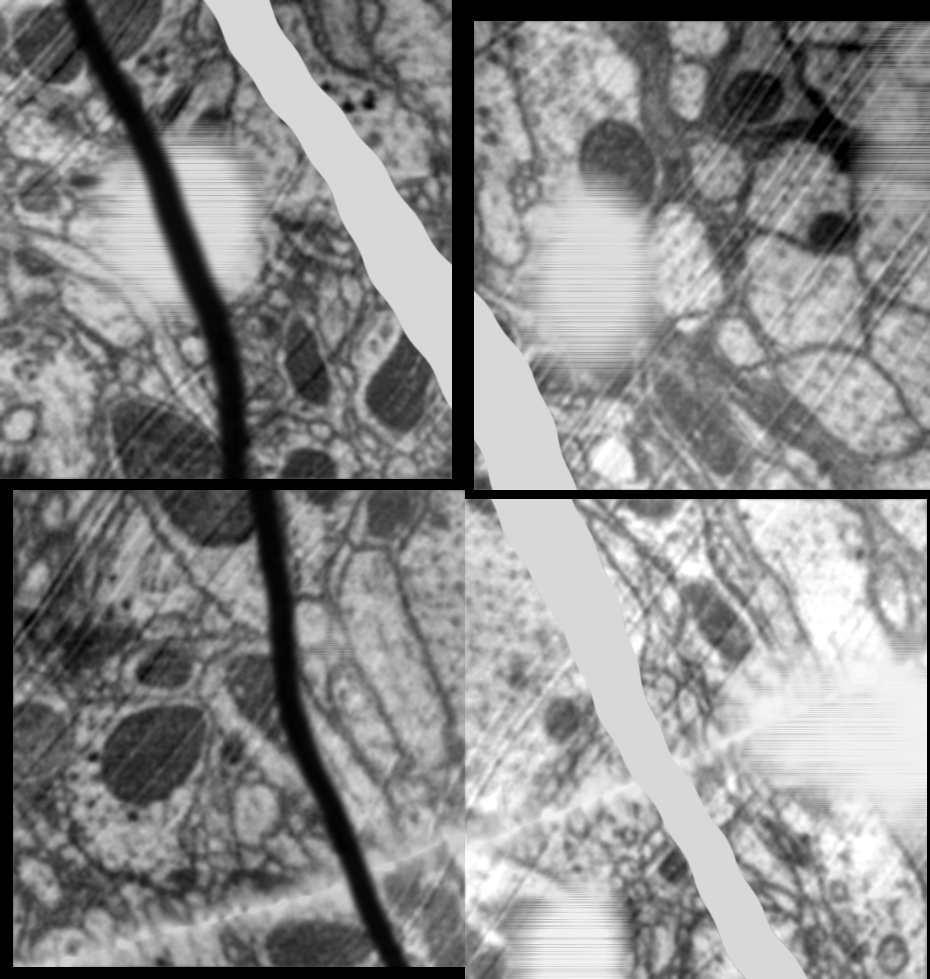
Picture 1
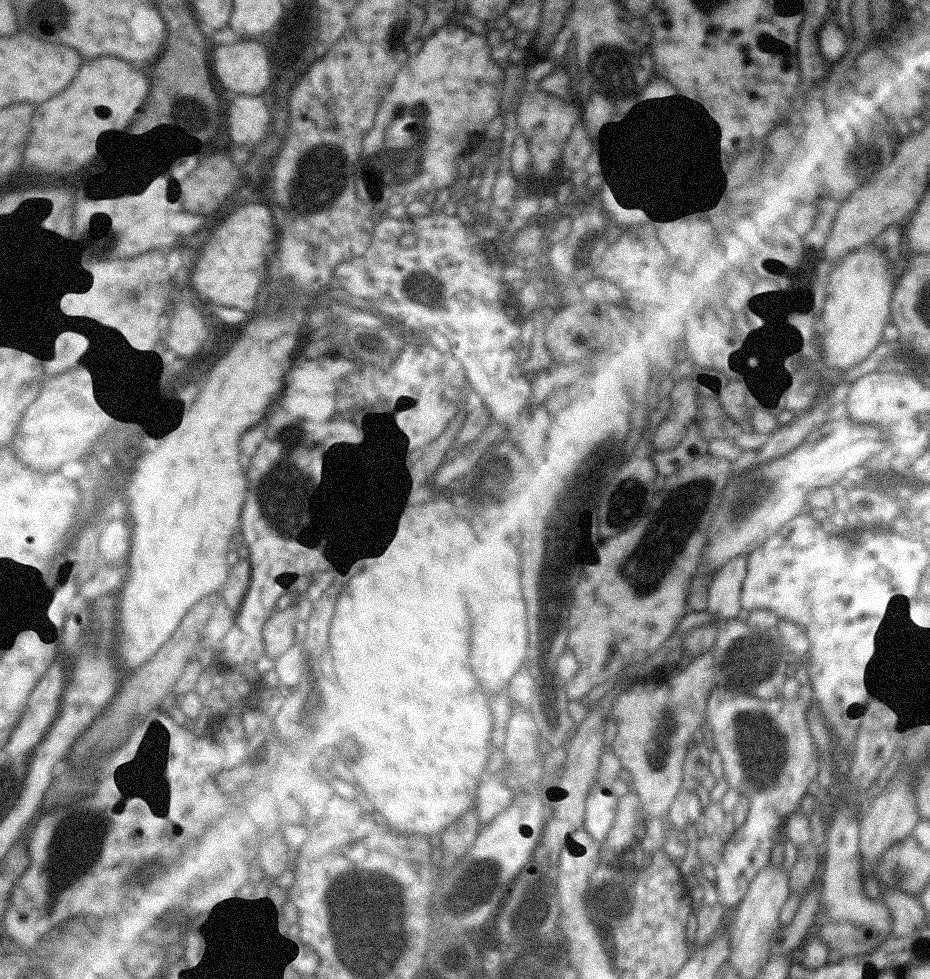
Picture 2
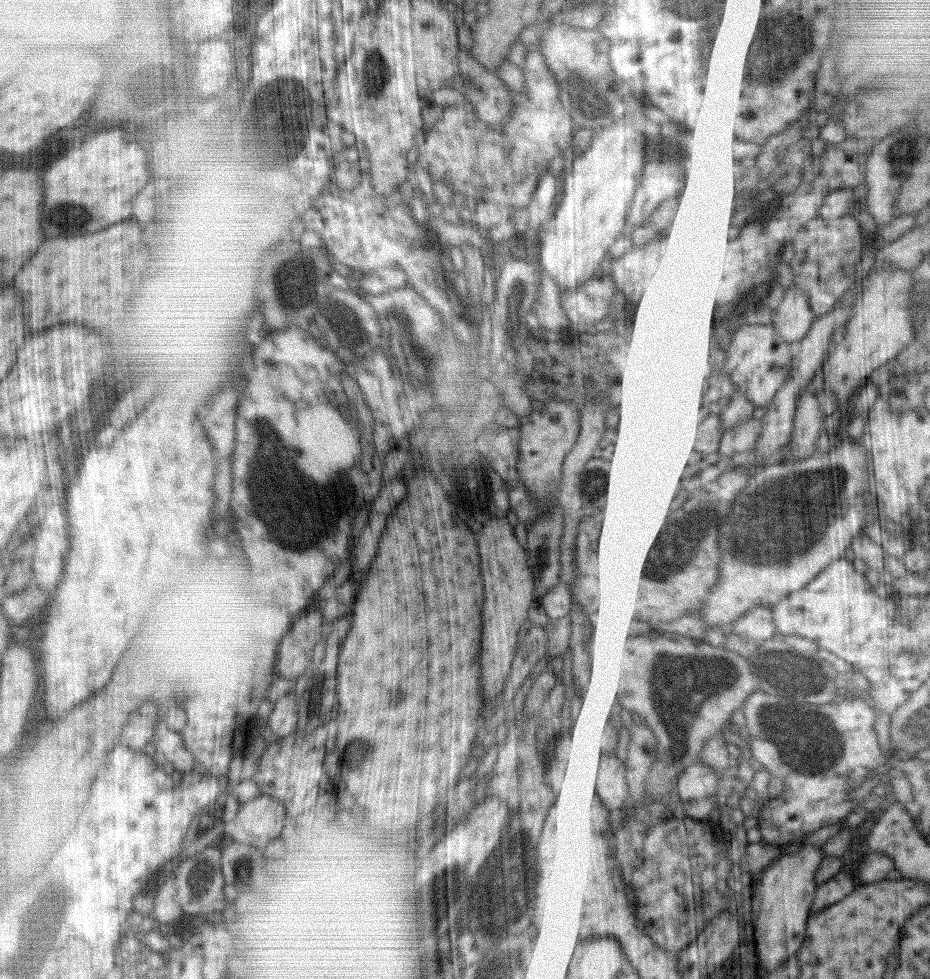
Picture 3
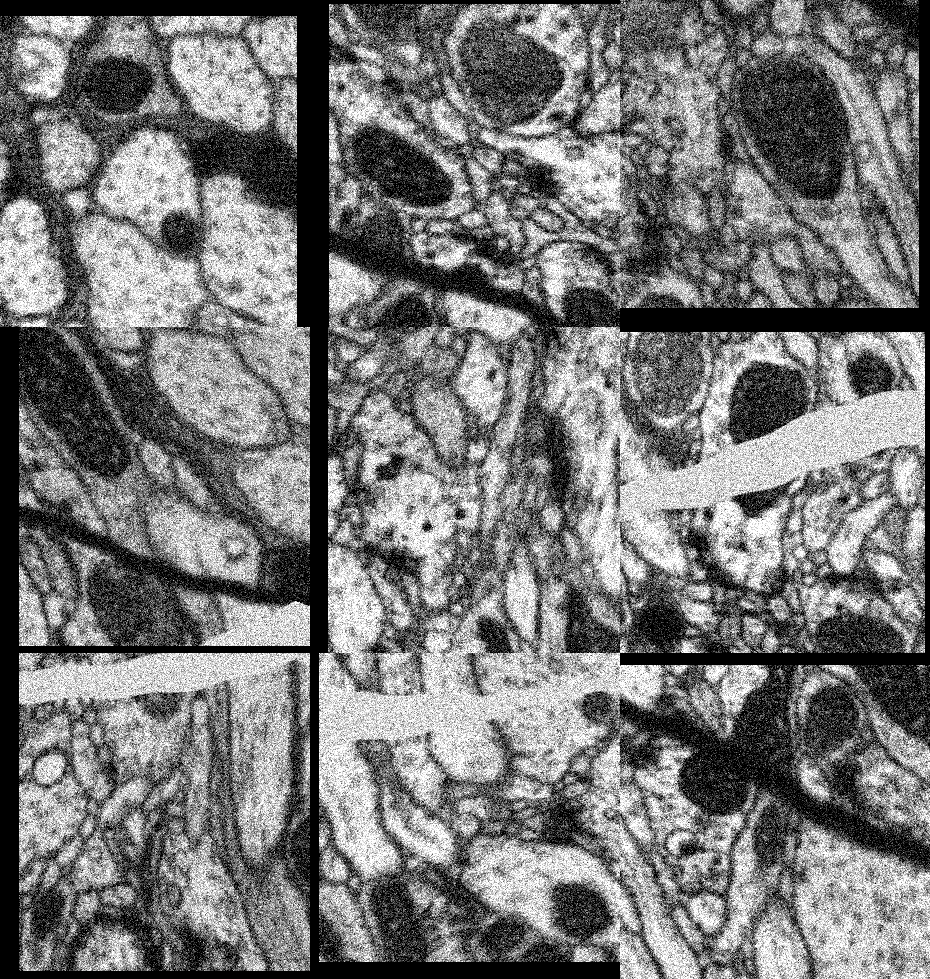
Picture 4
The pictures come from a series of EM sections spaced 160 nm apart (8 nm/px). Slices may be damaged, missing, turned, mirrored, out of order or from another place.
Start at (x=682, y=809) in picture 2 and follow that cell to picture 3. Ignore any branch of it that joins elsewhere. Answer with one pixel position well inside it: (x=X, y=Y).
(x=698, y=781)

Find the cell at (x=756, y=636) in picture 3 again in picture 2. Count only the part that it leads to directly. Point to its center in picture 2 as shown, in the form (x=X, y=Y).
(x=722, y=601)

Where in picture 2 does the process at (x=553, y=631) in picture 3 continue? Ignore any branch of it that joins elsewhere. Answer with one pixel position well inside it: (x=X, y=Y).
(x=630, y=597)

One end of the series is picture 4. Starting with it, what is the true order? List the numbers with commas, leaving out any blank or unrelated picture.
4, 1, 3, 2

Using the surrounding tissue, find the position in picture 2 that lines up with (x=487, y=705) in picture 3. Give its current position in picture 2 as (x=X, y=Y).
(x=485, y=740)

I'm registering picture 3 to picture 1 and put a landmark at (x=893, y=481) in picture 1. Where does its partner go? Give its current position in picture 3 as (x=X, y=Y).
(x=35, y=448)

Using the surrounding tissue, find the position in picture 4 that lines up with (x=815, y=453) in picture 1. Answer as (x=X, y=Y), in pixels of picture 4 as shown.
(x=189, y=449)

